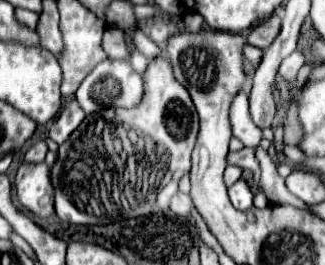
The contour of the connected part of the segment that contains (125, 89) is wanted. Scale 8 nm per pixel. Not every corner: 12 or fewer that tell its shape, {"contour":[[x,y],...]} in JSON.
{"contour":[[103,61],[79,85],[85,113],[137,107],[143,77]]}

